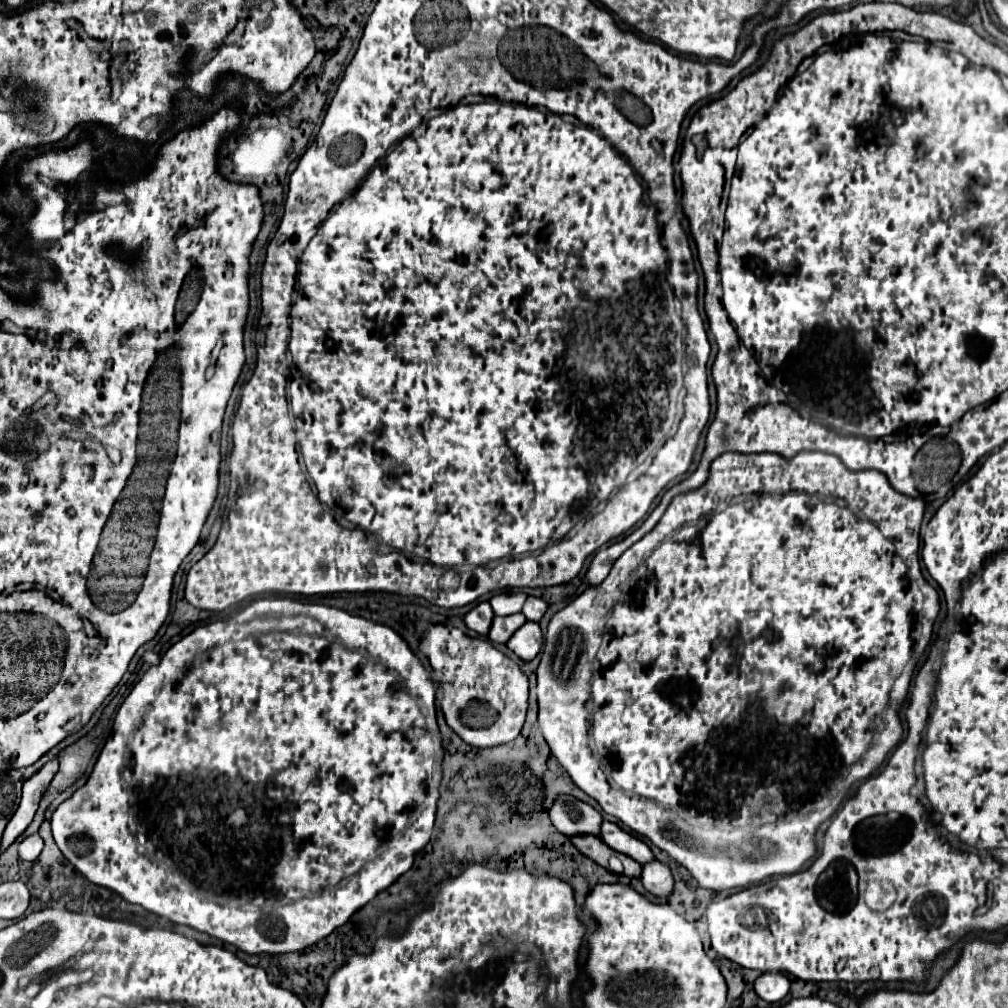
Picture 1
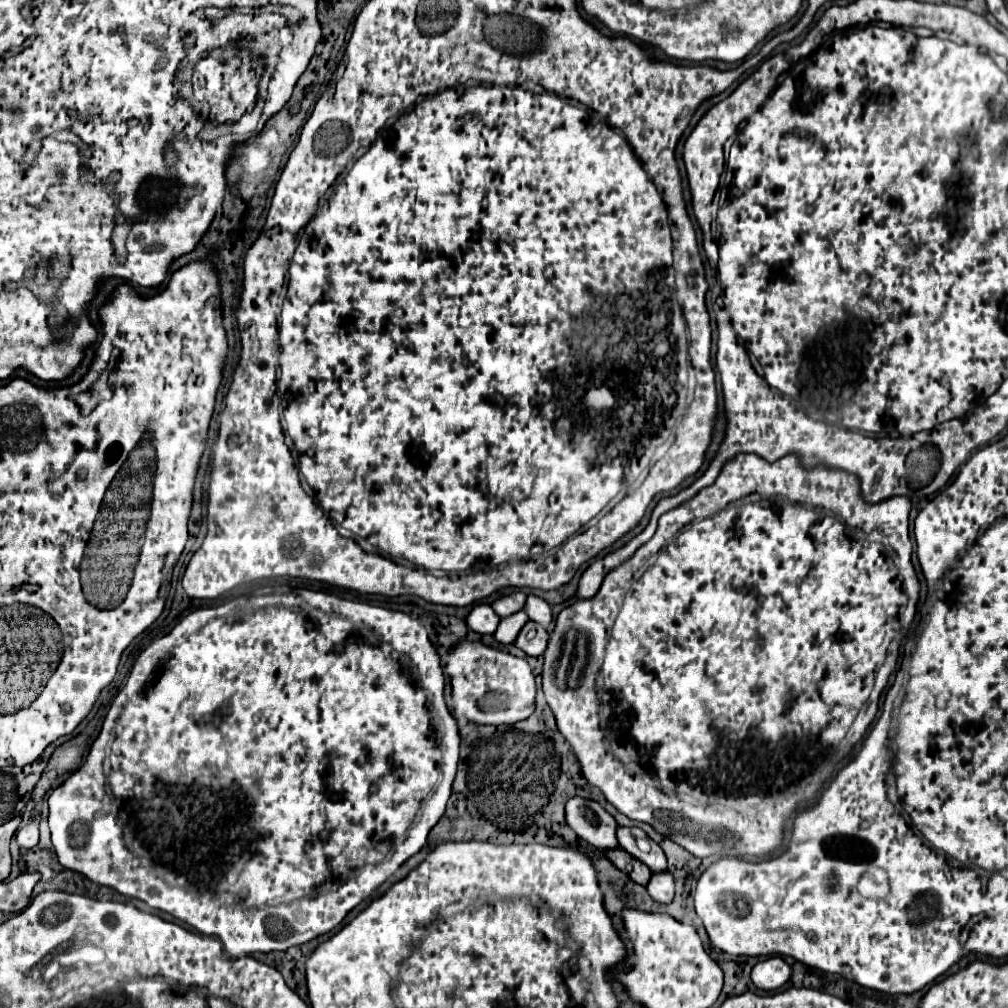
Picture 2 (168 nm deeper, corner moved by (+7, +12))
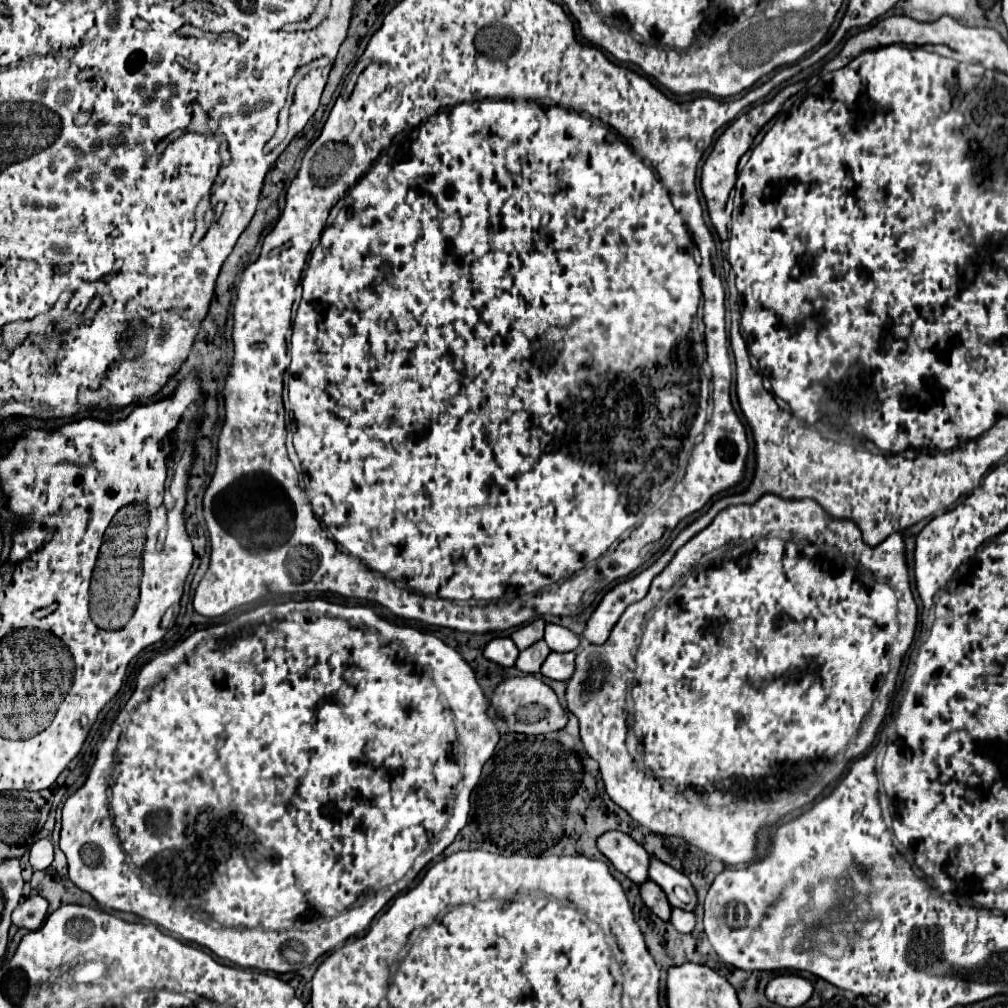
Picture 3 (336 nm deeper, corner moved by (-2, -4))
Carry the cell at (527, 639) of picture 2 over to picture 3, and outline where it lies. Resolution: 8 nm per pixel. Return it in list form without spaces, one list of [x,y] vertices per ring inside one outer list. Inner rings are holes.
[[[550,652],[540,666],[540,674],[552,680],[568,680],[574,670],[574,652]]]

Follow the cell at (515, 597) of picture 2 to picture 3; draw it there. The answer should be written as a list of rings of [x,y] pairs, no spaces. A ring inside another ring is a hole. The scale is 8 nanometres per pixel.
[[[536,618],[536,620],[532,620],[530,624],[524,624],[524,626],[516,628],[510,638],[512,638],[514,644],[518,646],[518,650],[522,650],[522,648],[526,648],[528,644],[534,644],[536,640],[540,640],[542,636],[544,636],[544,620],[542,620],[542,618]]]

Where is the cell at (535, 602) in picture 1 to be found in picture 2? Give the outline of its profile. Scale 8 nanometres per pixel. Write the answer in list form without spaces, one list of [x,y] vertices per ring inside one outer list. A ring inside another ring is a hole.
[[[529,596],[527,598],[527,604],[525,604],[525,612],[527,616],[537,622],[537,624],[543,624],[543,626],[549,626],[553,622],[553,612],[551,612],[551,606],[537,598],[537,596]]]

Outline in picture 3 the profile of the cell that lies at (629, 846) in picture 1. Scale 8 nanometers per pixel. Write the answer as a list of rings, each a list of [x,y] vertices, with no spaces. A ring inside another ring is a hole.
[[[650,856],[650,864],[648,864],[648,876],[650,876],[650,880],[654,880],[664,892],[666,892],[666,896],[668,896],[668,900],[670,900],[670,904],[672,906],[678,906],[678,908],[688,908],[682,900],[678,900],[676,898],[676,894],[674,894],[674,886],[682,886],[684,890],[688,890],[688,894],[692,896],[692,884],[690,884],[690,880],[682,874],[682,872],[678,872],[678,870],[674,870],[672,866],[668,866],[668,864],[664,864],[662,860],[658,860],[658,858],[654,858],[654,856]]]

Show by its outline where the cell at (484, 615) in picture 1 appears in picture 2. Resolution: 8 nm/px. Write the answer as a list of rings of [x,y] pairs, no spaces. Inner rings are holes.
[[[477,604],[471,614],[467,616],[467,626],[477,634],[495,634],[495,628],[499,626],[499,616],[493,612],[489,604]]]

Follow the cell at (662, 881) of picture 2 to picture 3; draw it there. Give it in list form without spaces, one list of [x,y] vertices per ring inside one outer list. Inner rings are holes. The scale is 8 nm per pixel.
[[[672,908],[670,922],[678,932],[692,932],[694,930],[694,914],[684,912],[682,908]]]

